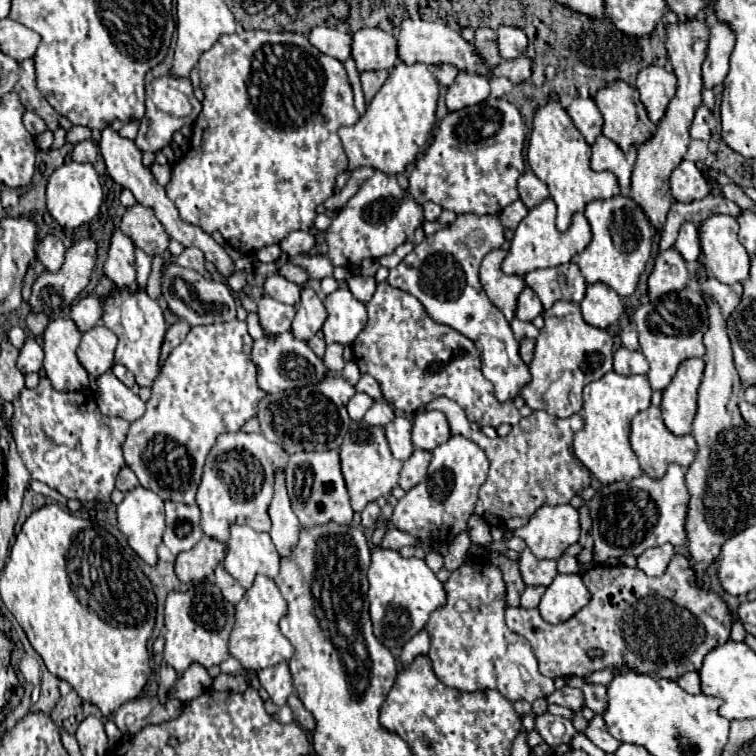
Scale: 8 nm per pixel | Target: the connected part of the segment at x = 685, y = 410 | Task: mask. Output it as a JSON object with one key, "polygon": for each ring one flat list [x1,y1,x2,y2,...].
{"polygon":[[687,358,679,364,671,384,663,390,661,414,665,426,677,434,689,434,697,412,697,388,705,370,703,358]]}

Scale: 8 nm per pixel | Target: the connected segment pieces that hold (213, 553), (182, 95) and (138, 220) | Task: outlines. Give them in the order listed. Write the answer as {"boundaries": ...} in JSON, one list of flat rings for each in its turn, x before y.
{"boundaries":[[[203,536,191,550,181,552,175,560,175,574,179,582,205,580,213,574,213,568,225,558,225,544,215,538]],[[171,72,167,76,159,76,151,84,147,84,145,94,147,94,147,112,139,124,139,134,135,138,135,144,139,150,157,152,171,142,171,138,177,130,193,124,193,120,201,112,201,102,193,96,191,80,175,76]],[[133,204,127,208,121,220,121,232,125,232,135,246,145,250,149,256,165,254,169,236,163,228,163,224,157,220,153,208,147,208,143,204]]]}

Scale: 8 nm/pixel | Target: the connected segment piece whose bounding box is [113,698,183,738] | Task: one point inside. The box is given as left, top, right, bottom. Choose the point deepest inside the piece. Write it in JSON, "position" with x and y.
{"position":[131,717]}

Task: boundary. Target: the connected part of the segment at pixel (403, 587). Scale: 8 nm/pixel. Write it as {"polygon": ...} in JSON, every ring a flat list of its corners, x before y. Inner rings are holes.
{"polygon":[[375,546,371,550,371,566,367,572,369,578,369,604,371,604,371,622,375,636,389,650,403,648,403,644,413,638,419,630,425,628,429,614,445,604,443,584,437,580,435,572,419,558,403,558,397,550]]}

